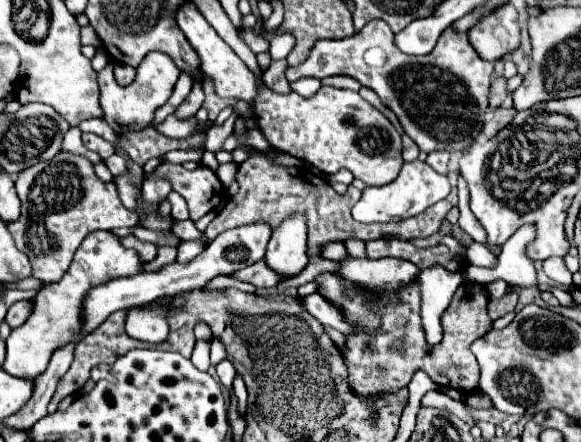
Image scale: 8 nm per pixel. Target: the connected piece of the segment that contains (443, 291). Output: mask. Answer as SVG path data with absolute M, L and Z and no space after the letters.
M443 267L423 269L419 273L421 287L421 323L425 329L427 347L433 349L441 343L441 315L451 303L451 295L463 283L463 273L451 273Z

